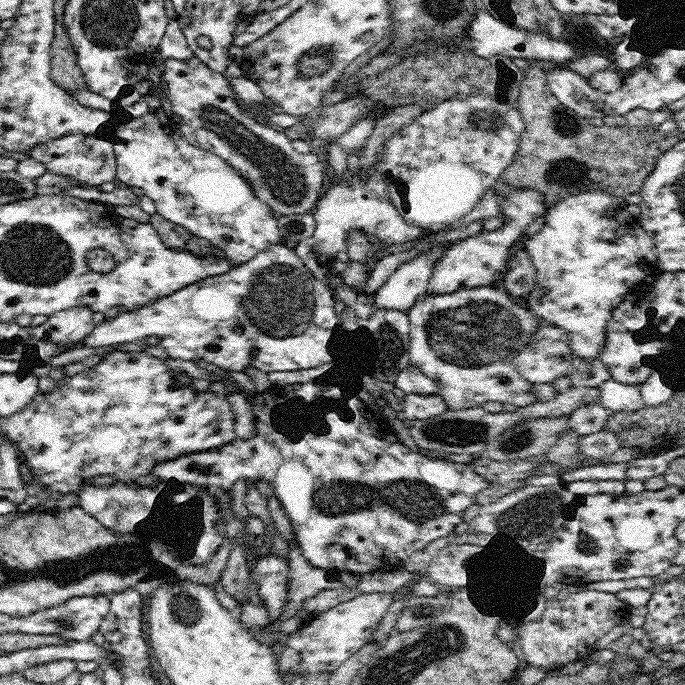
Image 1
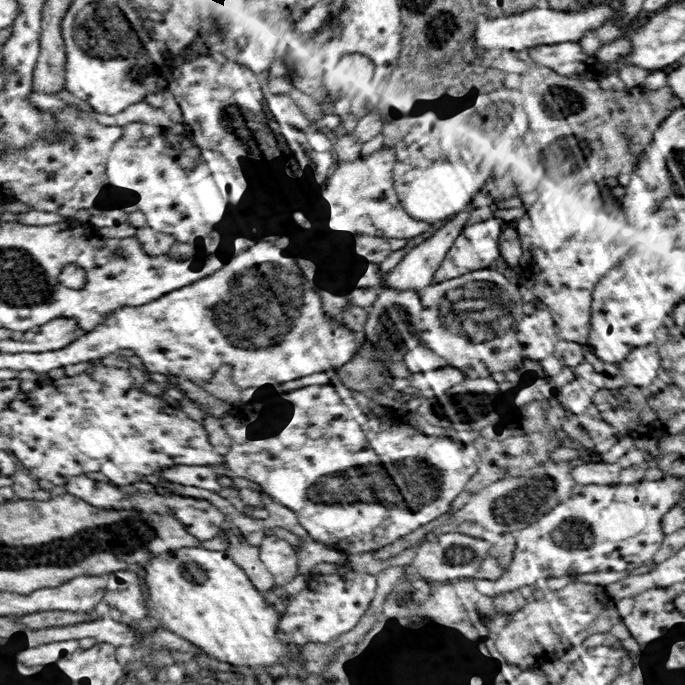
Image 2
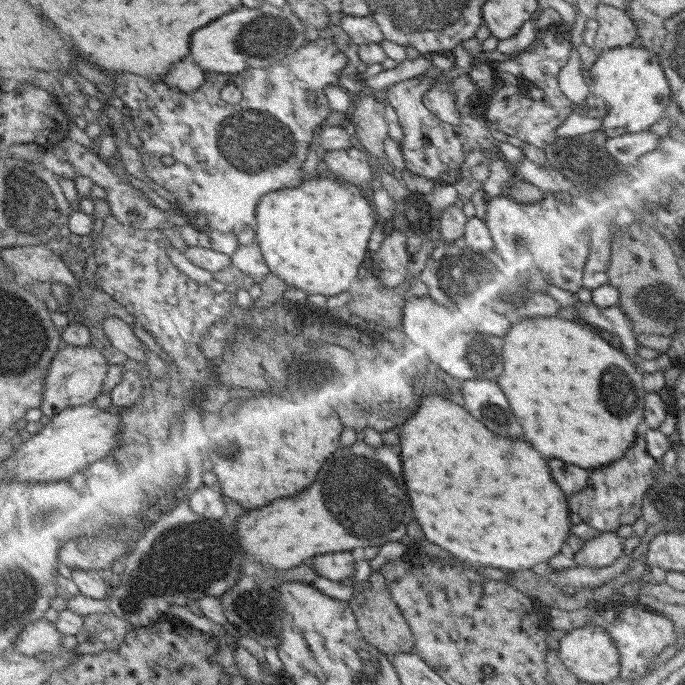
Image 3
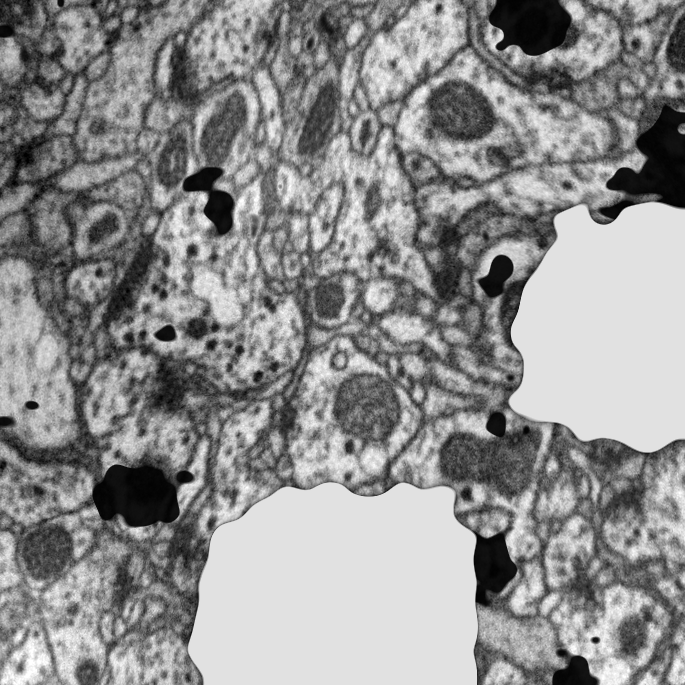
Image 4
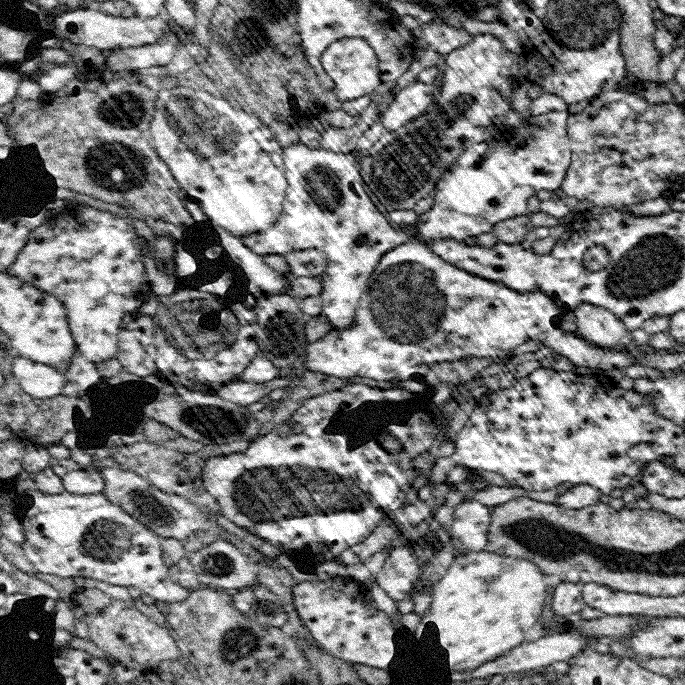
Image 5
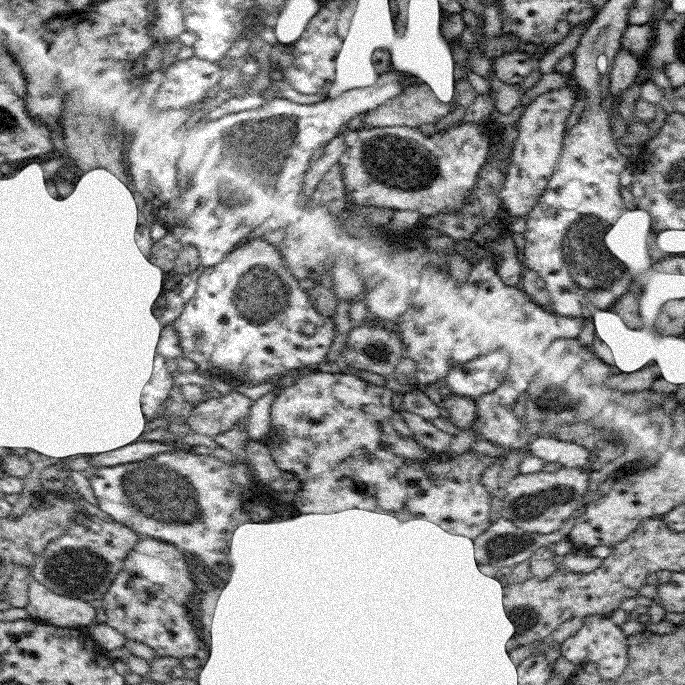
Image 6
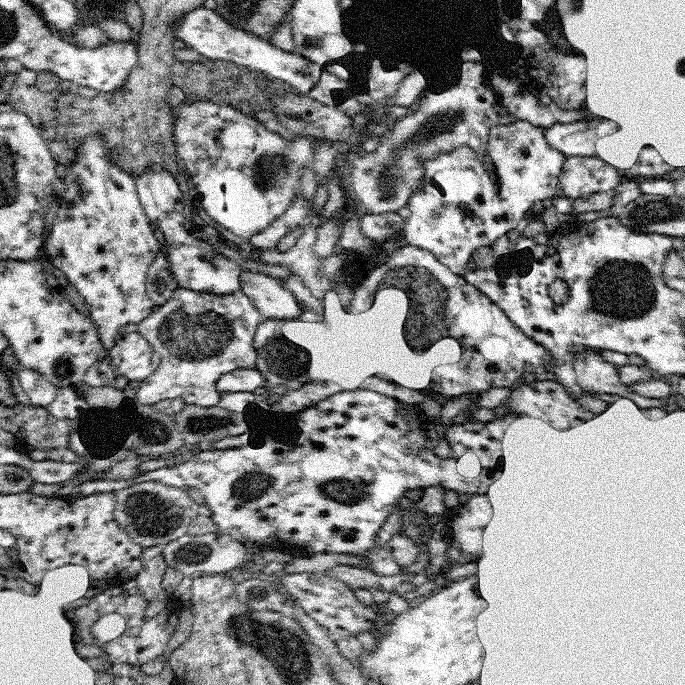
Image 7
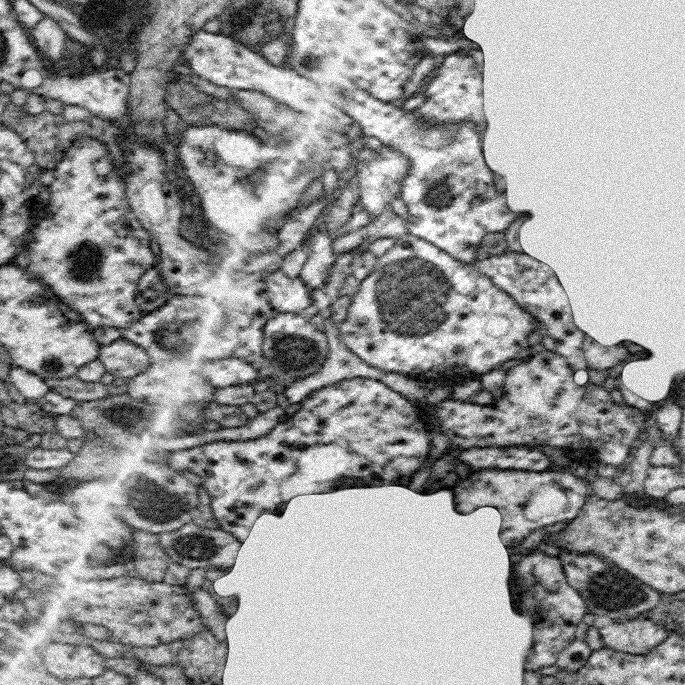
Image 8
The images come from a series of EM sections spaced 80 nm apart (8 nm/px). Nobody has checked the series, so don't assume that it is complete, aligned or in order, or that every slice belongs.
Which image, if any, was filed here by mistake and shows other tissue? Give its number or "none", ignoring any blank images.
3

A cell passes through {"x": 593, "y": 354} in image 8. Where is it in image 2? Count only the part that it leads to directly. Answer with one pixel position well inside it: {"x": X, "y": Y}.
{"x": 57, "y": 333}

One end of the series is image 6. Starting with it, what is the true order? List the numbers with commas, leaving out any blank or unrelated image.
6, 4, 8, 7, 1, 2, 5

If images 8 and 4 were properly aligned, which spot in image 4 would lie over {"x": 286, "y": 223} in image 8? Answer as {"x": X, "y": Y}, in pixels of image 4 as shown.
{"x": 459, "y": 298}

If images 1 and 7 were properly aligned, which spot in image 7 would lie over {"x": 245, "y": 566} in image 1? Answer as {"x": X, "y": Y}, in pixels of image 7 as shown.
{"x": 431, "y": 550}

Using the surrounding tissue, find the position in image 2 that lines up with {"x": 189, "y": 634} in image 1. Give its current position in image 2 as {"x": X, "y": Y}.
{"x": 203, "y": 593}

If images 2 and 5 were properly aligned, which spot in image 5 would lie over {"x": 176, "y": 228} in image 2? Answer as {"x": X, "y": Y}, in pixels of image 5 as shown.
{"x": 495, "y": 218}

